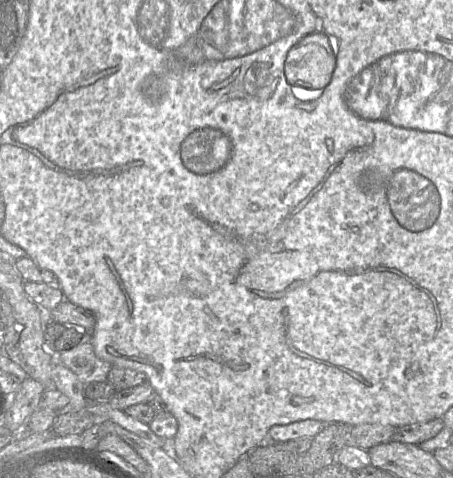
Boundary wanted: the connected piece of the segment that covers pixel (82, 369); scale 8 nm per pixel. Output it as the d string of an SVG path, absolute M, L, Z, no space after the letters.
M80 342L69 350L51 352L52 367L61 363L73 373L83 384L106 381L111 365L99 359L90 342Z

